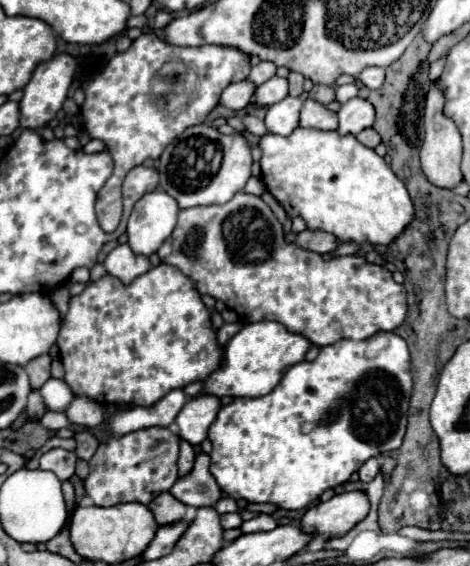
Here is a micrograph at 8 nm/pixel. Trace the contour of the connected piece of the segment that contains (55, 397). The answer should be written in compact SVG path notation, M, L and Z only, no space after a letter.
M48 379L38 391L42 395L44 407L58 413L64 413L74 399L72 389L68 389L68 385L62 379Z

